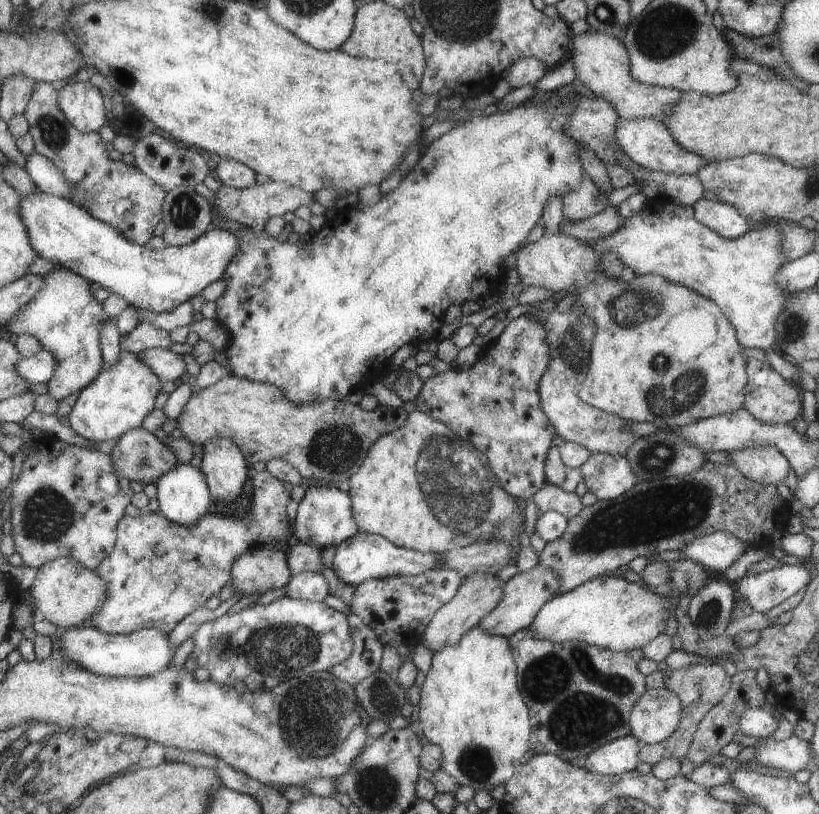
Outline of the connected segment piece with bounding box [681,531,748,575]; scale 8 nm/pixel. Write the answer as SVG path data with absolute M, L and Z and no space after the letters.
M717 531L696 538L681 551L689 561L699 563L709 573L721 575L747 549L747 544L735 535L727 531Z

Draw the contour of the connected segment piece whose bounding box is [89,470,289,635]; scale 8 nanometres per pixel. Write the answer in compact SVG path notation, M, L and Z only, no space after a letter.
M266 470L254 472L251 479L253 488L250 505L247 511L240 517L236 517L236 514L229 516L209 513L204 514L204 516L194 525L183 526L170 521L168 518L165 518L157 512L149 512L147 510L140 512L137 516L125 515L120 520L120 525L118 526L118 541L116 542L116 549L105 558L97 568L97 572L105 579L105 582L108 582L108 600L106 601L104 608L101 609L95 617L89 620L90 626L95 626L99 630L112 635L130 633L131 631L146 628L156 628L159 629L160 632L163 632L163 634L169 634L169 632L175 628L175 625L184 616L187 616L187 614L193 612L195 609L203 607L205 601L208 598L211 598L211 596L217 596L217 594L219 594L221 588L231 580L232 566L243 553L247 553L251 548L253 548L253 546L273 544L274 542L278 545L287 542L287 538L289 538L289 522L287 522L287 520L289 520L289 518L287 518L287 514L285 514L285 504L287 504L287 500L289 500L289 492L285 490L285 486L281 484L280 480L277 480Z

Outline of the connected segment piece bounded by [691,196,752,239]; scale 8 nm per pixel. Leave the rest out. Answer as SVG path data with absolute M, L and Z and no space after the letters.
M701 196L691 208L692 215L697 222L704 224L726 239L740 237L752 227L736 207L719 200L705 200Z

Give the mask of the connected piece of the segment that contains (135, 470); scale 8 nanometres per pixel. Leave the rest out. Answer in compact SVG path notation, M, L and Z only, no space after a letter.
M142 427L128 430L111 451L118 477L135 480L143 486L178 465L176 456L153 433Z

